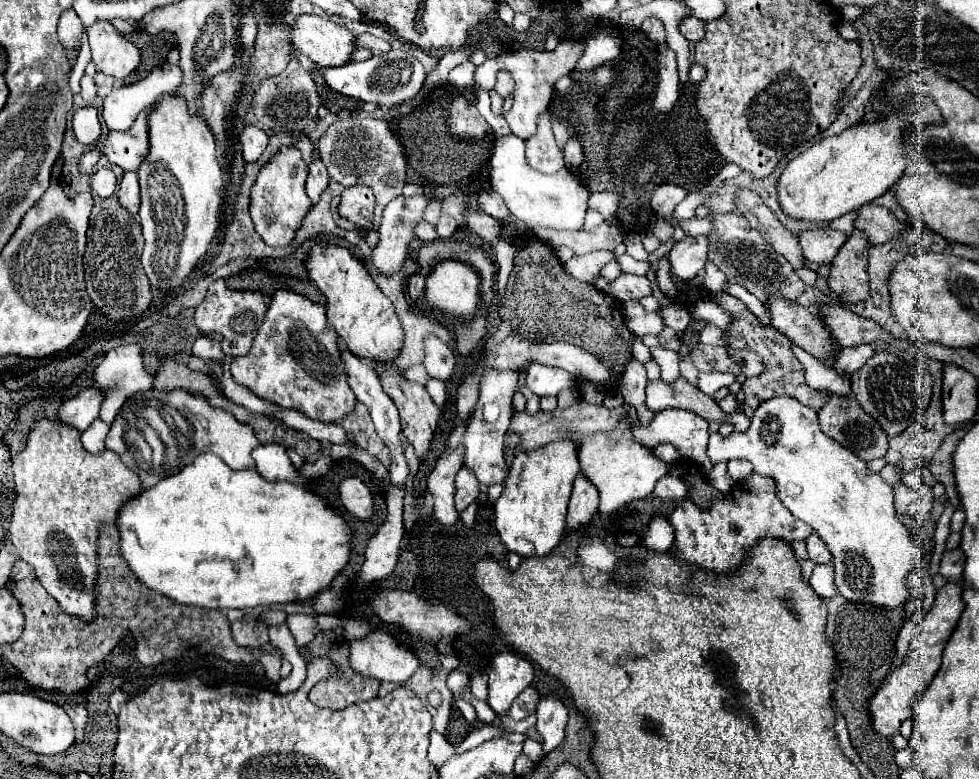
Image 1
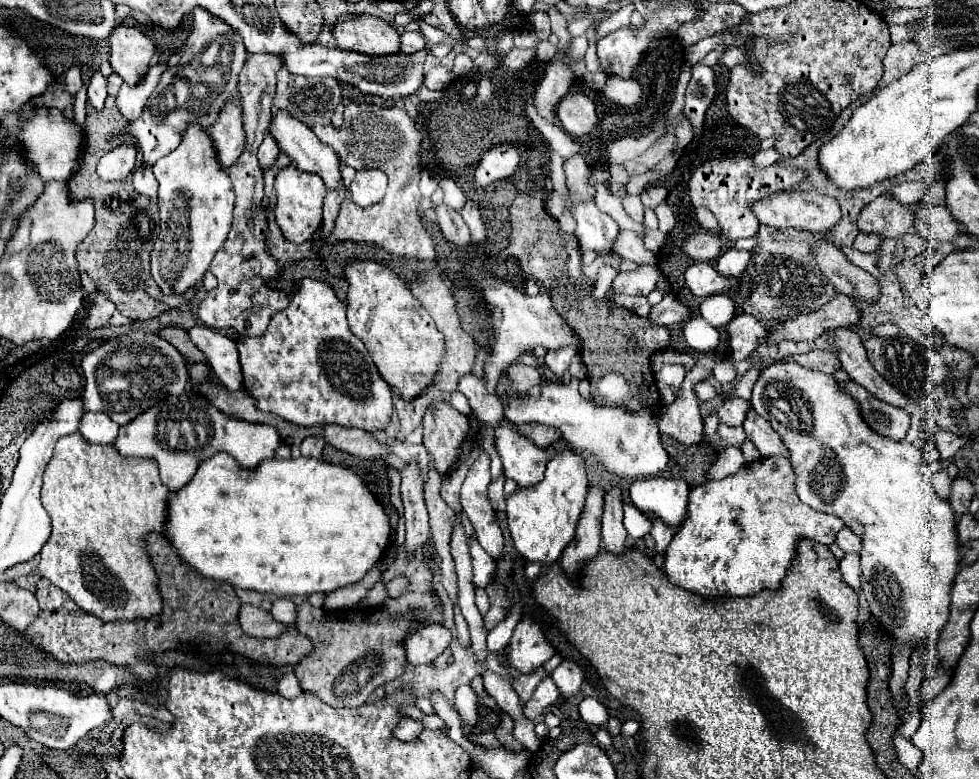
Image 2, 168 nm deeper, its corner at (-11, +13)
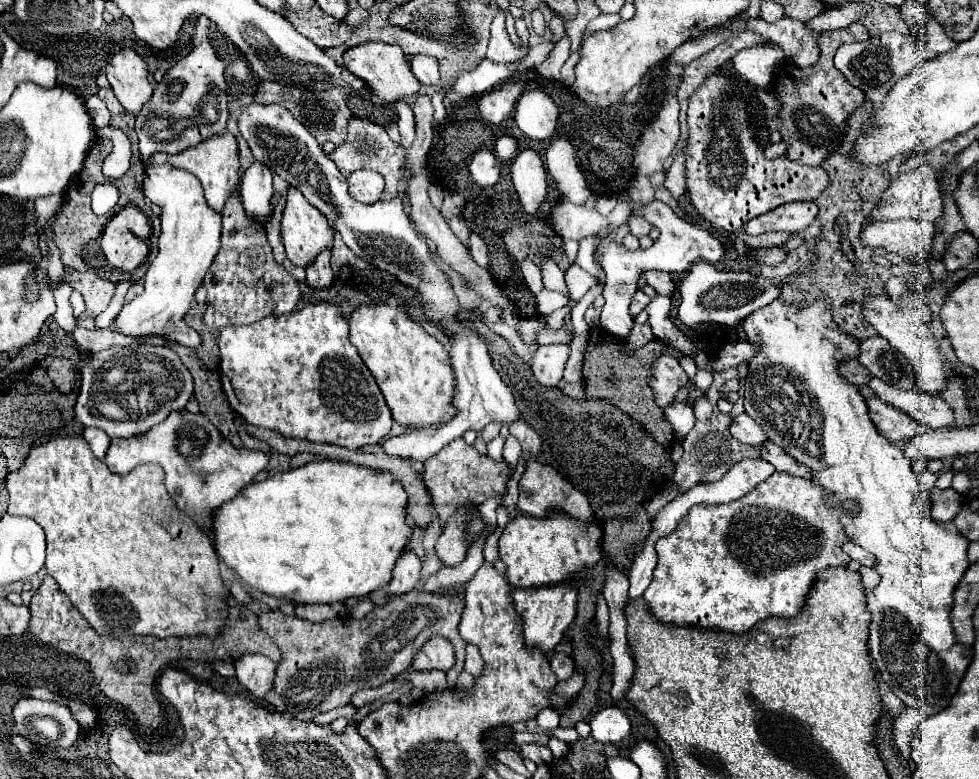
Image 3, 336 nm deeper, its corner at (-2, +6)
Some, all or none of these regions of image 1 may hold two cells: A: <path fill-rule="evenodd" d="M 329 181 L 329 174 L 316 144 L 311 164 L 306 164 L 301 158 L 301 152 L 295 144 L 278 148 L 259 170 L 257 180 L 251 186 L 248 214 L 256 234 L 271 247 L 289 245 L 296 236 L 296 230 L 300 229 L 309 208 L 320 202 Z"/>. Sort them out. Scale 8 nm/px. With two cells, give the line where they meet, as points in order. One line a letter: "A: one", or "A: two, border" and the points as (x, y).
A: two, border (308, 164), (305, 178), (305, 193), (312, 204)

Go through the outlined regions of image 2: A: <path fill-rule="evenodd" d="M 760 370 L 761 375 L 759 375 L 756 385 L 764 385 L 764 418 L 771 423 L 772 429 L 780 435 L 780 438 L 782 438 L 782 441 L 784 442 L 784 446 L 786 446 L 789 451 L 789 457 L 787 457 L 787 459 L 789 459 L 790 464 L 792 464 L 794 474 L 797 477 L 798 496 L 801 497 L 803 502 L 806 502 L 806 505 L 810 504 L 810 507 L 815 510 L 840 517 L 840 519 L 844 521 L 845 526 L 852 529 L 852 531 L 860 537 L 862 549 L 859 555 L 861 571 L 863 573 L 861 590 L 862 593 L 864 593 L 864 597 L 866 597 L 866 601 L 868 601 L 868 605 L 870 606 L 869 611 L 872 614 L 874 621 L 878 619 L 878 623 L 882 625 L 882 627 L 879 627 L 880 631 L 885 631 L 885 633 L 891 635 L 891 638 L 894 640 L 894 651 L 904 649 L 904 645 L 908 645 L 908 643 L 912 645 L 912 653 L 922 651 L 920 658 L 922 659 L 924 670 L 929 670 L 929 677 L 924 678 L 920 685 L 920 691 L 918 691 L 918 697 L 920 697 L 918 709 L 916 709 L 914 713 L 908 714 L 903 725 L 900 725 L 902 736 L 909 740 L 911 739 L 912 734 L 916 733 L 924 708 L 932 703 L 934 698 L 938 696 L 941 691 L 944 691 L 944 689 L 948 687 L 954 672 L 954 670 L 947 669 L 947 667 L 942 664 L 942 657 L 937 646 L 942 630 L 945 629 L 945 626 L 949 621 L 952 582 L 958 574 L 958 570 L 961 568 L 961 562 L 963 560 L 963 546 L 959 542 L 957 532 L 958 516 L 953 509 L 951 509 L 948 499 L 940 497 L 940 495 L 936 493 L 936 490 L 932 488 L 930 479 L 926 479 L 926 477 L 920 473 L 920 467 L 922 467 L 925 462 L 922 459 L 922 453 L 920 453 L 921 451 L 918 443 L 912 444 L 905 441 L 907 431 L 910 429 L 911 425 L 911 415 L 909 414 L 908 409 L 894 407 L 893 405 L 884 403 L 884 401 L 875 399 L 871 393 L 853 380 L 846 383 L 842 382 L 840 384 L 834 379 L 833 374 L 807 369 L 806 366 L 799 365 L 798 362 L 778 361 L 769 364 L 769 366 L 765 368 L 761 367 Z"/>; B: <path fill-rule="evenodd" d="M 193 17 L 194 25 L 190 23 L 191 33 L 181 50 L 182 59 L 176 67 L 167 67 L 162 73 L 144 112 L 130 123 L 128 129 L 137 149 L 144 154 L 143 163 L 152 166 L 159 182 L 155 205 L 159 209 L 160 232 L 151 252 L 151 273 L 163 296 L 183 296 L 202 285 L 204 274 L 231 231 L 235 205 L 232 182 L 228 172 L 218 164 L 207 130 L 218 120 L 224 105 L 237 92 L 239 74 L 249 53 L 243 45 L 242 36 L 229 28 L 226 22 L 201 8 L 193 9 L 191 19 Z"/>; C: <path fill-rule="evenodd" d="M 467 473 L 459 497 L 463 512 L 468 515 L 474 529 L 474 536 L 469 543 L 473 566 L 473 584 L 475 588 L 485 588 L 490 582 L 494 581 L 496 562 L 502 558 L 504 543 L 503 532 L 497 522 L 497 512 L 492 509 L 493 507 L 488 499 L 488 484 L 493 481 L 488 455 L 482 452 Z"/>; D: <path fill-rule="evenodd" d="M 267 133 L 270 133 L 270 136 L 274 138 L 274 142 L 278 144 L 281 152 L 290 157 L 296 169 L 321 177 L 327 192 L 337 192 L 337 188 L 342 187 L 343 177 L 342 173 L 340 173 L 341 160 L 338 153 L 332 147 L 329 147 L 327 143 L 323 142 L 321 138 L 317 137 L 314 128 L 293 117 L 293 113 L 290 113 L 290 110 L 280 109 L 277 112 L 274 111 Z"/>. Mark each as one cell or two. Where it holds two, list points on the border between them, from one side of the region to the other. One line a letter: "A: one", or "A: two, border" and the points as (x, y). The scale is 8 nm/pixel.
A: two, border (841, 384), (840, 386), (858, 401), (861, 417), (874, 430), (894, 440), (904, 440)
B: two, border (206, 130), (196, 123), (191, 123), (185, 129), (179, 143), (152, 166)
C: two, border (474, 534), (479, 546), (495, 562)
D: one

